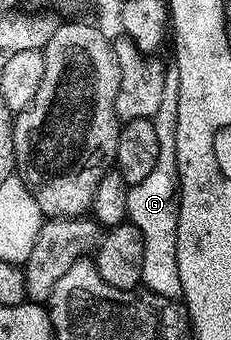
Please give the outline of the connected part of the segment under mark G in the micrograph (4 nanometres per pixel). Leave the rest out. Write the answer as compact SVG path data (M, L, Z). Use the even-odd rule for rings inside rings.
M175 67L164 68L162 102L158 105L158 114L152 117L154 130L158 134L158 162L154 170L142 182L128 189L128 220L138 230L142 230L144 253L142 254L142 284L147 291L164 296L167 300L179 301L184 295L182 278L178 278L178 214L180 213L180 163L176 157L176 131L178 130L178 74Z

